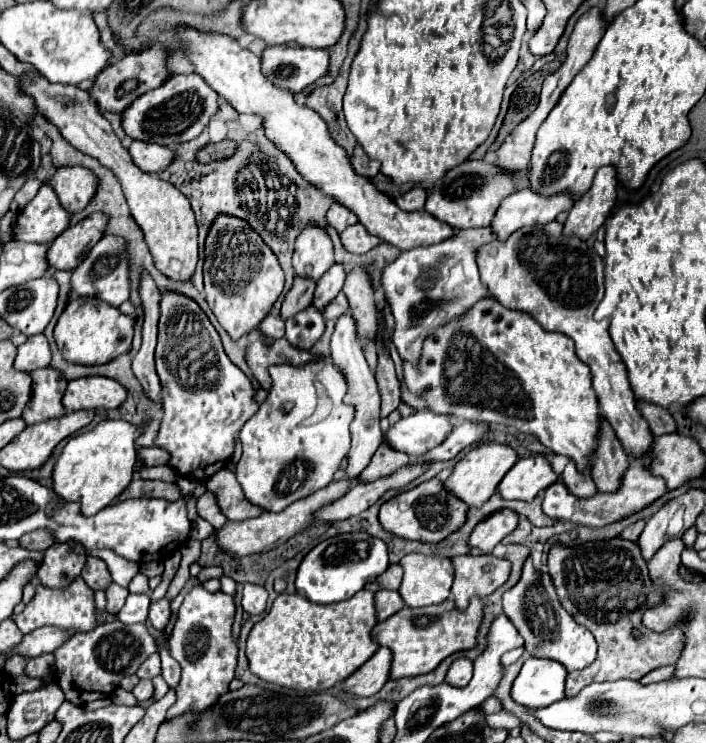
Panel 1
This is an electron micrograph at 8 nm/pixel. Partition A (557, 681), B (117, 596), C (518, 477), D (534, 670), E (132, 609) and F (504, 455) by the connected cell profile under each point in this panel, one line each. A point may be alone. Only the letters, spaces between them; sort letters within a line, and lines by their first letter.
A D
B
C
E
F

